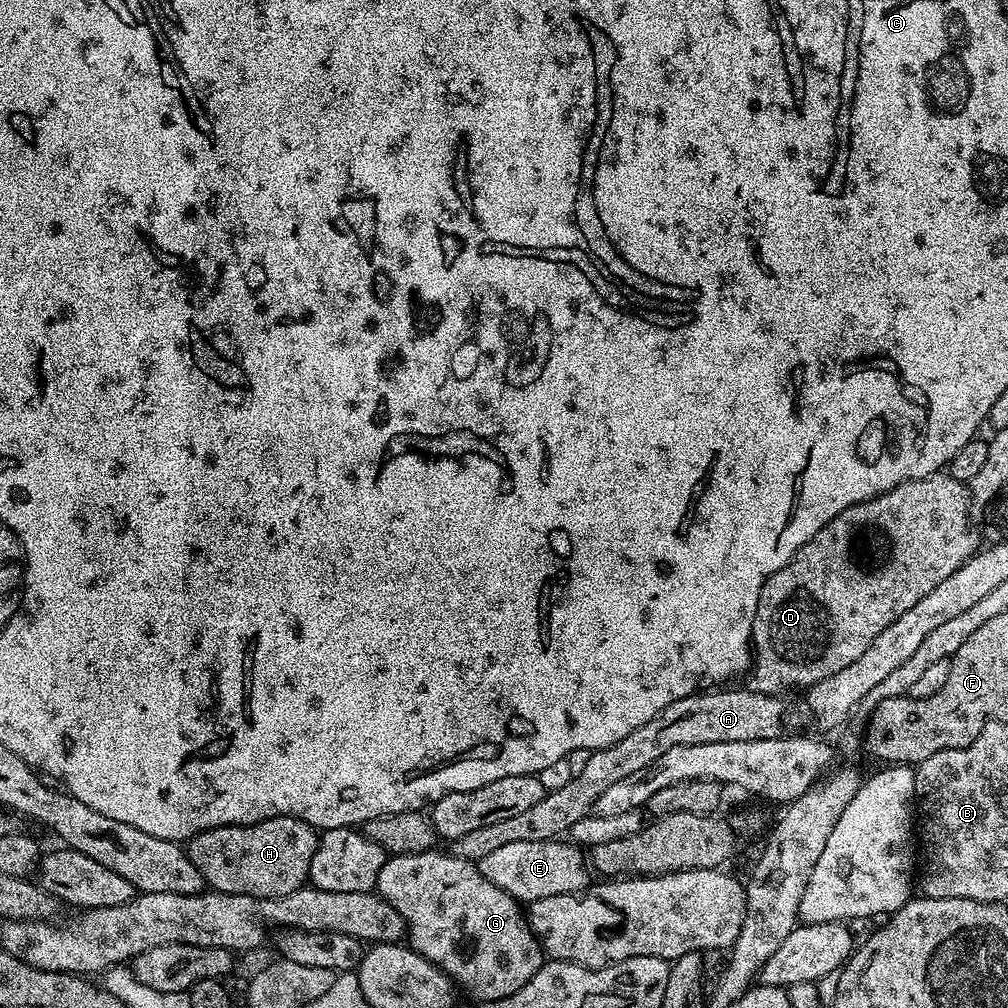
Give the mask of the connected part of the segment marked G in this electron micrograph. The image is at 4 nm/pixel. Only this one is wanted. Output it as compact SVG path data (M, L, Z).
M436 851L412 852L397 860L385 859L375 891L381 900L402 914L406 925L406 940L411 948L425 956L430 963L438 965L477 1002L501 1000L514 994L526 986L526 982L530 982L530 978L534 978L534 974L538 974L538 970L546 963L546 953L540 946L539 938L528 925L518 901L506 894L506 890L487 880L473 861L471 864L464 856L451 856L448 852Z

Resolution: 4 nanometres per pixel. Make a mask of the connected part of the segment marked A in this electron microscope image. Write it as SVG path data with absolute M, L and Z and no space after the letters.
M747 686L732 688L729 692L720 691L724 690L701 690L694 696L682 698L678 702L666 706L666 710L662 710L654 718L650 718L650 722L646 722L646 726L638 726L638 730L634 730L634 734L626 734L626 738L622 738L622 742L614 742L605 748L595 749L589 755L592 757L585 762L584 769L581 772L579 769L573 775L572 780L566 782L566 786L562 786L562 790L545 792L542 802L536 803L531 810L518 814L518 818L514 821L515 839L542 842L563 837L579 819L593 811L598 798L609 786L614 786L614 782L618 782L622 778L630 778L630 774L636 773L637 770L646 770L646 766L650 766L650 762L658 762L658 758L662 758L662 754L666 754L666 750L672 749L673 746L694 746L702 742L765 740L781 735L785 731L784 704L780 696L753 692Z

